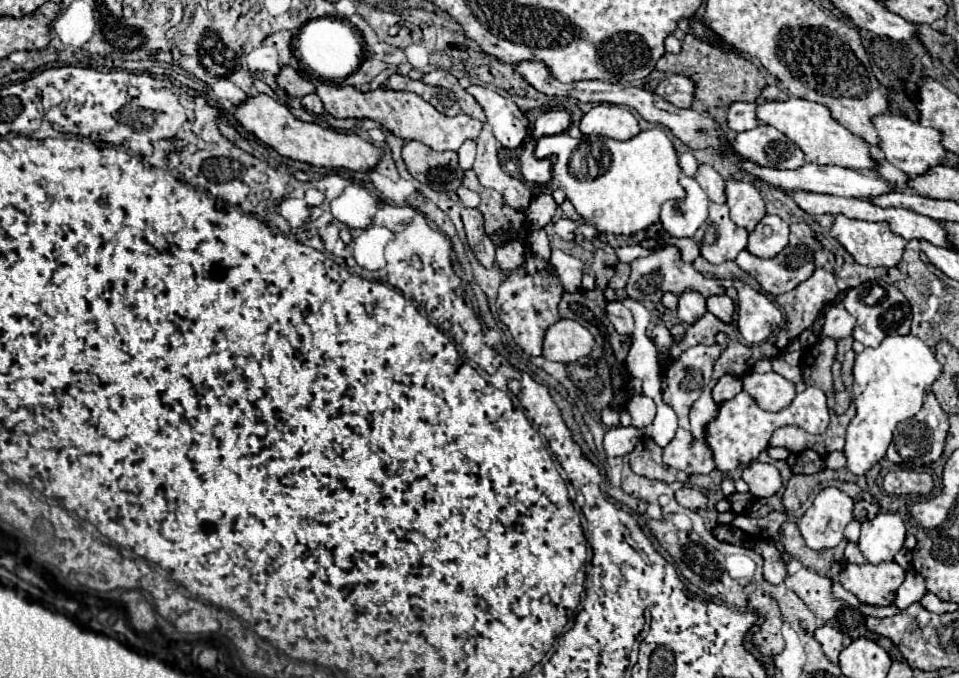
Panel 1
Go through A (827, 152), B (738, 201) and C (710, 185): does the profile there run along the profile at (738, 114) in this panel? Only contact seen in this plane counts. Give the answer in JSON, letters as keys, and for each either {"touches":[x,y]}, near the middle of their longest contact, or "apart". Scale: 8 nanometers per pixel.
{"A":{"touches":[755,114]},"B":"apart","C":"apart"}

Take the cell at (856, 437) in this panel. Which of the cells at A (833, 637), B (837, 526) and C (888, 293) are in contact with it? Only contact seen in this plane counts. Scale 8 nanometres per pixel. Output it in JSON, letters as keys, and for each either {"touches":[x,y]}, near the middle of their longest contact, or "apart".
{"A":"apart","B":"apart","C":{"touches":[885,337]}}

